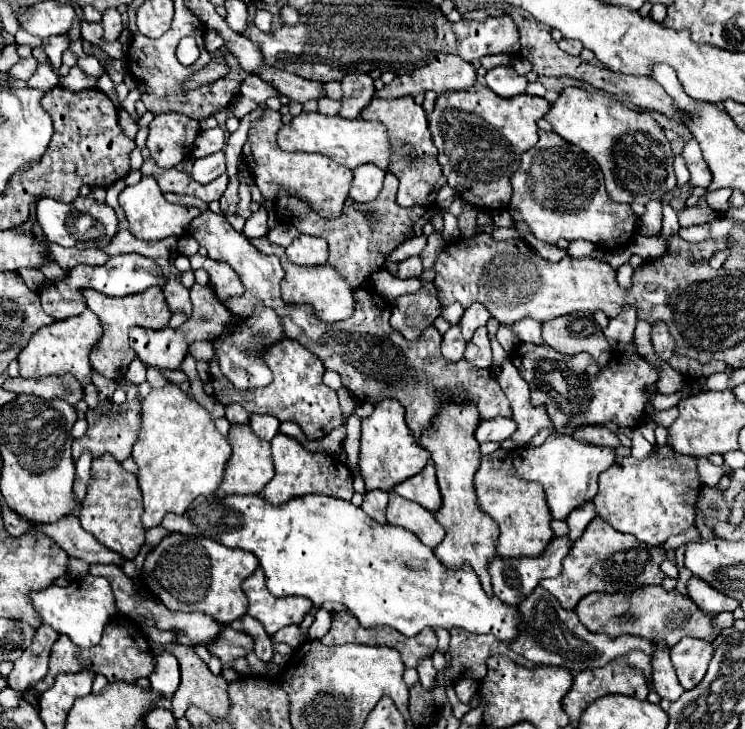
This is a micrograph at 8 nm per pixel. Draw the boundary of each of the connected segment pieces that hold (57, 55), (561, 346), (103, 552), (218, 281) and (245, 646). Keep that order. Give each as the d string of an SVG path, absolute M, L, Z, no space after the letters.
M57 35L57 37L47 37L43 39L43 51L47 53L47 59L51 61L51 67L59 71L61 67L61 55L69 47L69 37L67 35Z
M571 313L543 323L543 339L555 351L565 355L589 353L595 359L587 369L589 375L599 375L611 357L611 345L595 323L593 313Z
M65 515L55 523L37 523L35 527L51 537L61 549L65 549L69 557L77 557L87 563L123 563L119 555L107 551L107 547L103 547L91 533L83 531L77 515Z
M193 255L191 257L191 267L193 269L207 269L211 275L211 287L217 295L222 304L225 305L229 301L229 297L242 295L244 288L243 285L233 269L226 263L221 263L203 257L203 255Z
M227 625L227 627L223 627L223 631L219 631L219 635L215 637L215 641L207 643L207 649L209 649L211 655L219 657L219 661L223 665L221 675L227 681L235 681L237 679L237 673L233 671L231 663L237 657L245 657L253 649L253 639L249 635L245 635L245 633L241 633L241 631L231 629Z

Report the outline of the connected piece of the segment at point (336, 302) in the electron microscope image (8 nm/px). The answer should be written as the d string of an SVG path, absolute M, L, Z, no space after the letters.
M261 237L261 239L253 239L251 241L261 253L267 253L267 255L277 255L281 259L281 267L285 269L285 277L281 281L281 293L283 293L283 299L287 303L309 303L313 309L315 309L315 315L323 321L343 321L347 319L351 313L353 313L353 289L351 285L337 273L335 267L331 267L329 263L325 265L317 265L317 267L305 267L305 265L293 265L287 255L285 255L285 249L279 247L279 245L273 245L267 241L267 237Z

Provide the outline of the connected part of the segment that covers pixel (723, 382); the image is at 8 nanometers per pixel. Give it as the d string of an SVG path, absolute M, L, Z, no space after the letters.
M715 373L713 377L707 377L705 387L707 389L715 389L715 391L729 389L729 377L727 377L727 373Z

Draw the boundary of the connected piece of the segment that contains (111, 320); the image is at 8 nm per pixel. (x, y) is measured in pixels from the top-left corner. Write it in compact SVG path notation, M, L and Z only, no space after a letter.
M149 287L147 291L143 293L137 293L137 295L129 295L129 297L107 297L95 289L87 289L83 291L83 297L87 301L87 307L101 319L103 323L103 337L99 339L99 343L93 347L93 351L89 353L89 359L91 359L91 367L101 373L103 377L107 379L119 379L127 373L127 367L129 363L135 359L135 353L131 351L131 345L129 345L129 329L131 327L149 327L149 329L163 329L167 327L169 319L171 319L171 311L165 303L165 297L163 297L163 291L161 287Z

